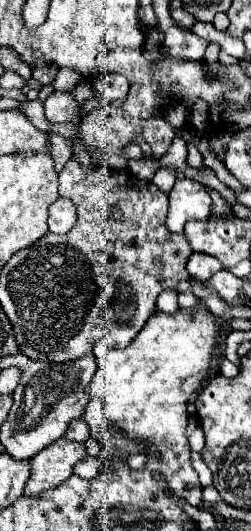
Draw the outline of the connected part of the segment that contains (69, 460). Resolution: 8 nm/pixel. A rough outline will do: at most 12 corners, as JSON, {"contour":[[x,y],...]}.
{"contour":[[54,441],[32,457],[26,493],[60,485],[86,457],[84,443]]}

